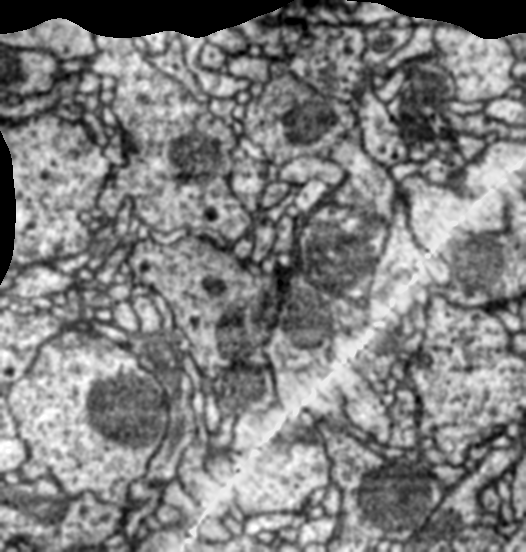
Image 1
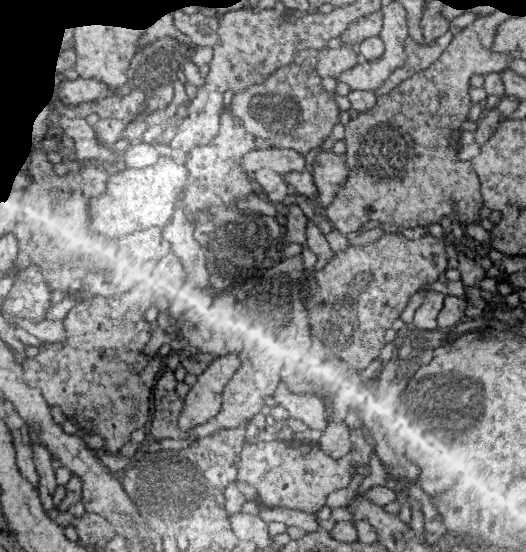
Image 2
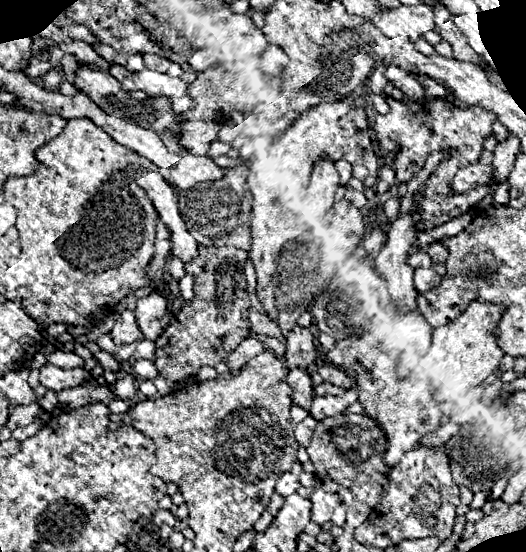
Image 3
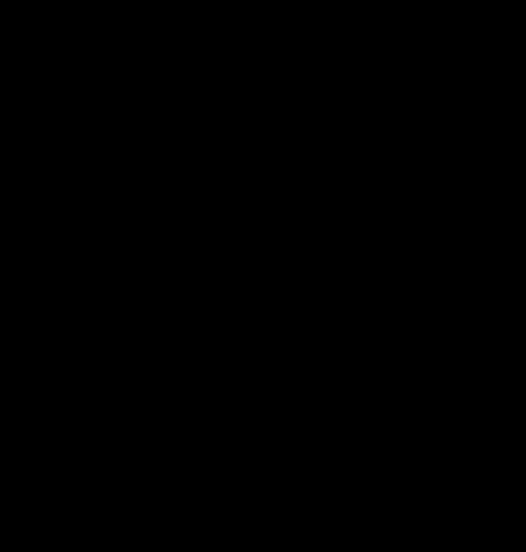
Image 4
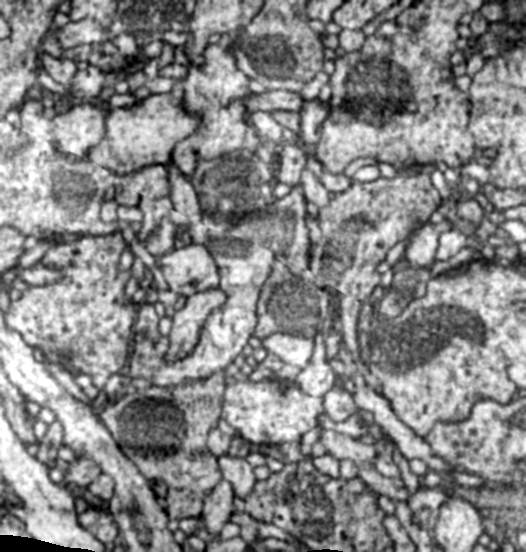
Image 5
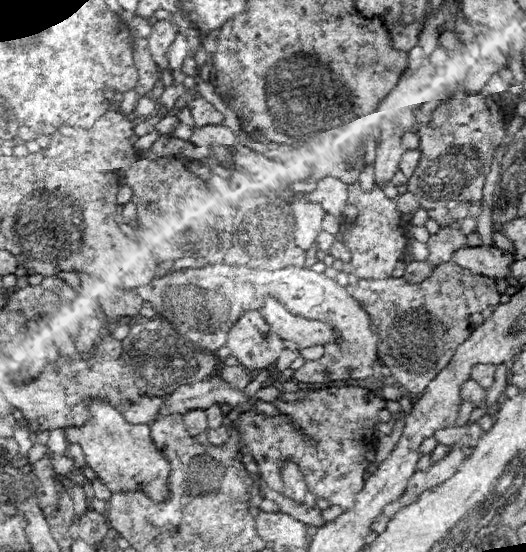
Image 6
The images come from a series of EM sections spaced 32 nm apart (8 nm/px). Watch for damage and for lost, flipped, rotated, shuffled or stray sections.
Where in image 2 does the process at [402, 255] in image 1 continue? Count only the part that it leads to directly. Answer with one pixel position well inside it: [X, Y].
[177, 232]

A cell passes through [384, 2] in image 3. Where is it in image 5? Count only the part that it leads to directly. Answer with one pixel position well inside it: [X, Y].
[84, 471]

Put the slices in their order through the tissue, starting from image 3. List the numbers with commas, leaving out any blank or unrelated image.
3, 6, 5, 2, 1

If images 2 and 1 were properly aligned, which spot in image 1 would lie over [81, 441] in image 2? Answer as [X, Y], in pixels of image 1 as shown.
[486, 453]

